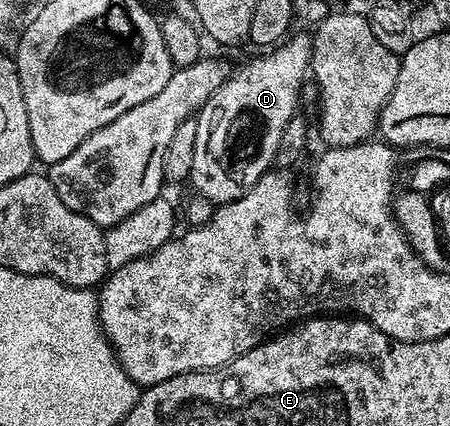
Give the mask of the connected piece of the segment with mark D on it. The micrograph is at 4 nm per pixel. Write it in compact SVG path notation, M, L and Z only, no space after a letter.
M292 33L290 37L286 39L282 44L276 45L274 49L272 49L270 52L263 52L260 54L263 54L260 56L260 58L251 58L248 60L247 63L244 64L243 67L240 68L239 71L228 73L227 78L225 81L221 84L221 88L217 88L217 92L213 92L213 96L209 96L209 100L205 105L202 106L201 109L199 109L199 113L197 117L195 118L195 123L197 124L197 144L193 144L193 168L191 169L191 177L189 179L190 185L195 185L195 188L193 188L195 194L200 194L201 196L205 196L208 198L210 202L214 202L216 204L222 204L225 202L232 202L233 200L237 200L241 196L245 196L245 192L249 192L249 188L253 188L253 184L257 184L257 180L261 180L261 176L263 174L268 173L272 169L273 163L275 161L275 153L277 152L277 144L281 144L281 132L285 132L285 124L289 124L289 120L291 118L296 117L297 110L295 110L295 90L299 89L303 84L303 77L308 77L309 71L311 69L311 40L312 35L310 33L307 34L295 34Z

